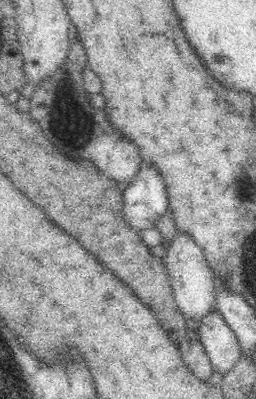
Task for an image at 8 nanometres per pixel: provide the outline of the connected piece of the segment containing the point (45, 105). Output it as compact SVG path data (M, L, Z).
M77 39L70 43L69 53L61 68L57 68L52 76L42 79L30 98L31 119L36 121L49 142L73 160L93 160L93 164L116 183L124 187L133 181L137 167L141 163L139 149L133 141L125 139L123 133L109 122L103 109L93 106L90 93L84 86L81 71L87 67L87 55L83 43Z

